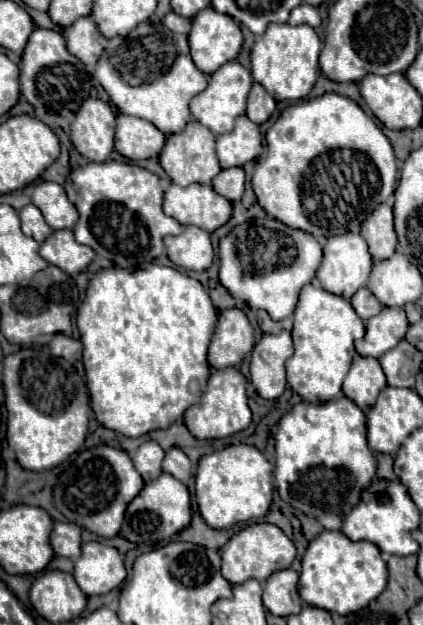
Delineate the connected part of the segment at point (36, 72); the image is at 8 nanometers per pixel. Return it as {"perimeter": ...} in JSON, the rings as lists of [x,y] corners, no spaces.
{"perimeter":[[[36,27],[28,39],[20,65],[20,89],[36,113],[58,113],[62,109],[78,111],[80,103],[92,91],[92,79],[78,57],[66,49],[66,39],[58,31]]]}

